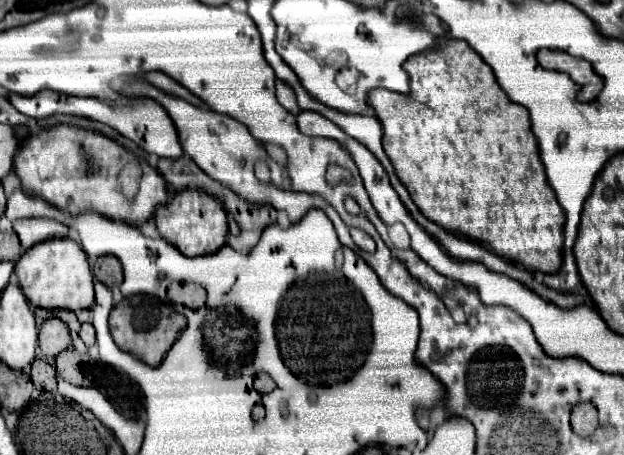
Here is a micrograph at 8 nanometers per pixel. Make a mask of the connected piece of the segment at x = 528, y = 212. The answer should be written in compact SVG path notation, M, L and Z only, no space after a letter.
M440 40L440 50L426 50L418 56L408 58L408 62L404 64L404 70L410 74L410 94L398 94L398 92L390 92L390 90L372 90L370 92L370 106L374 108L382 128L384 128L384 152L386 156L390 156L390 162L394 164L394 170L398 172L398 178L402 180L402 184L406 186L408 194L412 196L414 204L420 208L420 212L432 220L438 222L440 228L446 228L446 232L450 234L458 234L464 236L472 242L482 242L488 244L492 252L498 252L498 256L502 256L504 260L510 260L512 264L520 264L526 270L538 270L544 274L556 274L556 270L560 270L562 266L562 224L566 222L566 214L560 208L554 190L550 188L548 180L546 180L546 172L544 172L544 164L540 160L540 150L538 150L538 142L532 134L532 126L530 126L530 114L526 112L526 108L514 104L506 92L502 92L500 84L496 82L496 76L492 72L492 68L464 42L464 40Z

